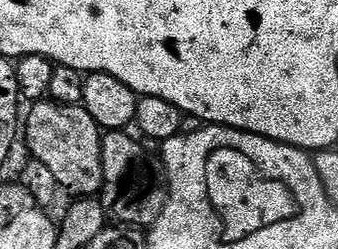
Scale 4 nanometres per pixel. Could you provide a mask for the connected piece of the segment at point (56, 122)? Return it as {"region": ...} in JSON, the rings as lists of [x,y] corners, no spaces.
{"region":[[[50,101],[36,102],[28,120],[27,137],[33,158],[41,161],[41,165],[46,165],[51,170],[64,192],[72,191],[72,196],[75,197],[95,197],[100,194],[98,191],[103,187],[103,167],[105,171],[101,128],[95,124],[93,117],[89,117],[83,106],[66,107]]]}

